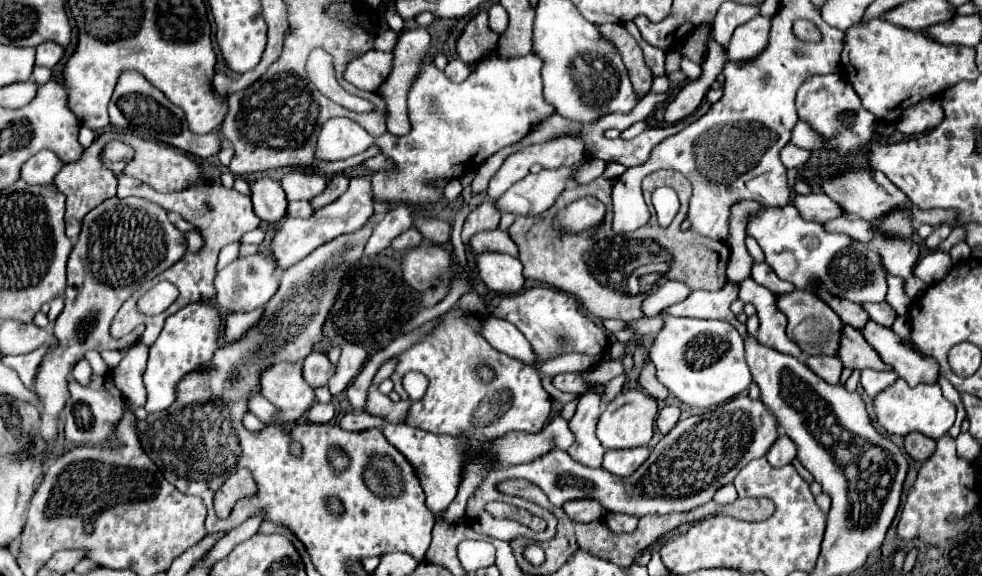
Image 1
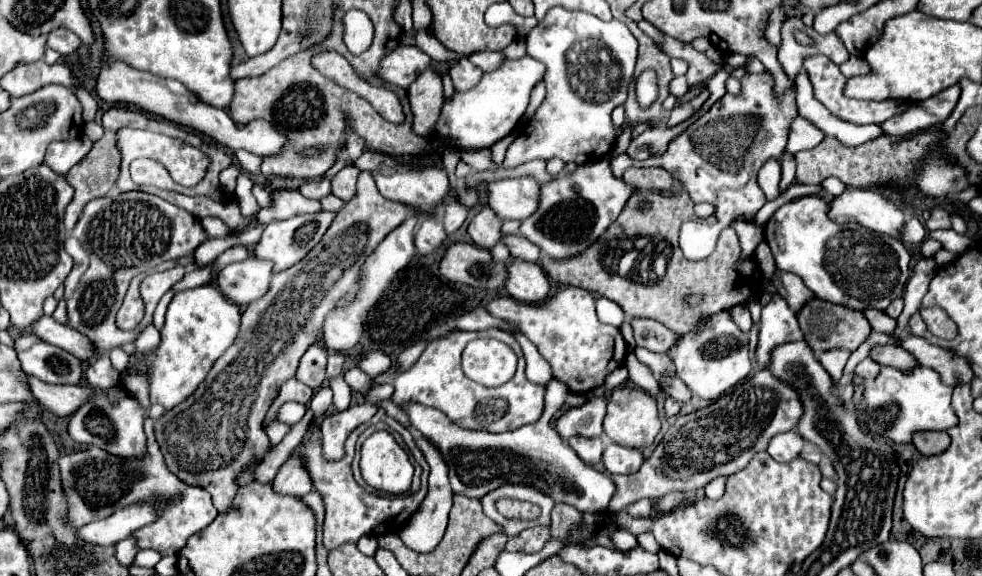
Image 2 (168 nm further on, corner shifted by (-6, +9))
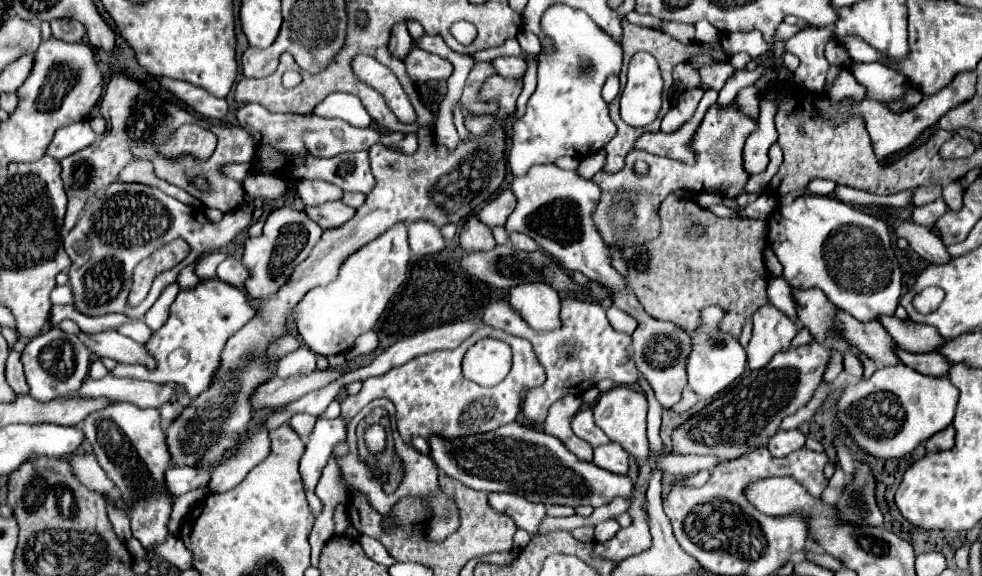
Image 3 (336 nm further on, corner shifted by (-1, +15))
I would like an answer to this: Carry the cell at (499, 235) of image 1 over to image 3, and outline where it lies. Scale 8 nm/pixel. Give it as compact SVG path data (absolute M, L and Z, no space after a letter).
M510 232L510 242L514 248L524 250L524 252L538 250L538 244L534 244L534 240L530 240L530 236L522 236L522 232Z

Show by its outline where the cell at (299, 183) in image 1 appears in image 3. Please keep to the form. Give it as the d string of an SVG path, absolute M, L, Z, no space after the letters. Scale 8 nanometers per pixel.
M298 180L296 190L306 206L318 206L330 200L340 200L344 196L338 186L322 180Z

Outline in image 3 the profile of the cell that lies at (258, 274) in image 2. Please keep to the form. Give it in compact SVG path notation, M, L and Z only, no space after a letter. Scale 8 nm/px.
M226 258L218 270L216 270L216 276L220 280L224 280L226 284L232 284L232 286L238 286L242 288L244 286L244 280L248 278L248 270L244 268L244 264L236 258Z

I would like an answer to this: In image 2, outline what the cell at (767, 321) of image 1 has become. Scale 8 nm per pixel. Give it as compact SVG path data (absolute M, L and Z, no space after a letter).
M771 294L771 302L761 312L759 322L759 344L757 344L757 364L765 368L769 364L769 352L785 342L803 340L795 312L779 294Z

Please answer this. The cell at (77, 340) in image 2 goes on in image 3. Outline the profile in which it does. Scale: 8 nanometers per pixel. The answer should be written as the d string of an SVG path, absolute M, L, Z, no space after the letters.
M100 332L100 334L80 334L84 344L100 358L112 358L120 364L142 364L148 368L156 366L156 360L146 352L144 344L138 344L120 332Z

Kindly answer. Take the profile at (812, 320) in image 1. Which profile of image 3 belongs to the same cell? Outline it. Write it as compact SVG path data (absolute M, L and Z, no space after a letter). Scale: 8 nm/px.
M838 310L838 322L842 328L842 336L850 344L854 344L860 352L870 356L874 362L880 362L882 366L900 364L898 356L894 352L896 342L892 340L892 336L884 330L884 326L880 322L862 324L842 310Z

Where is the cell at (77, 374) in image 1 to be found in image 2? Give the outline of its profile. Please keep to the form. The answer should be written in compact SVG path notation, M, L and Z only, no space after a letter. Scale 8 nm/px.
M105 354L105 356L101 356L101 358L97 358L95 362L89 364L89 368L85 372L85 378L93 388L107 390L107 388L111 388L111 386L115 386L119 382L121 374L111 366L109 356Z

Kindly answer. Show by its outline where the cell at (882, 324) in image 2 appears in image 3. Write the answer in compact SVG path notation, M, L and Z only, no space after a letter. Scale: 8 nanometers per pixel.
M882 316L882 326L888 330L890 336L894 336L894 342L912 354L926 354L936 352L942 348L942 342L946 338L938 336L938 330L928 324L916 324L912 320L898 320L896 316Z

